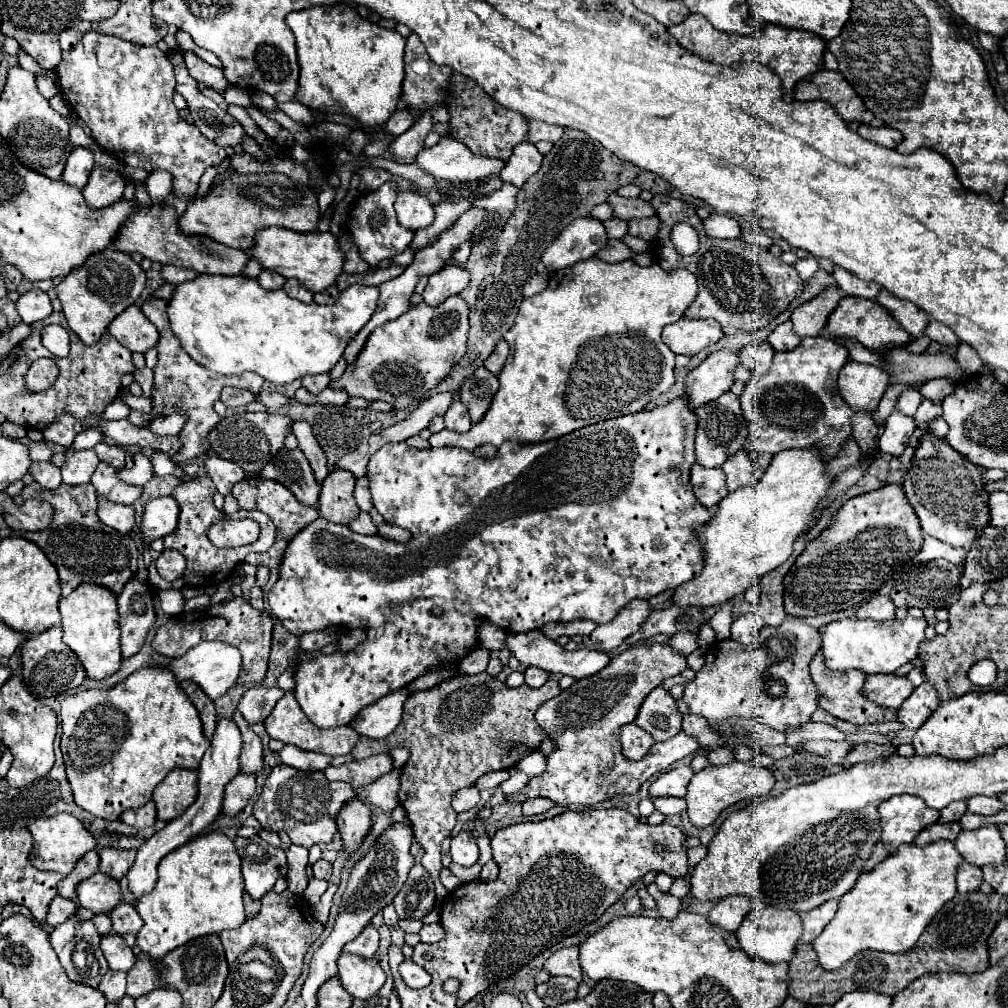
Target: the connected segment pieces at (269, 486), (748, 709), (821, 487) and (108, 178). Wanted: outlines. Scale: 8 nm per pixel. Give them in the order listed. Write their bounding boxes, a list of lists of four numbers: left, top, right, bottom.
[[232,476,320,568],[684,616,820,732],[672,450,834,608],[82,166,126,210]]

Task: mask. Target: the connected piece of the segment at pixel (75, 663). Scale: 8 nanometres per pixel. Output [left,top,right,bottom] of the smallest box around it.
[22,626,86,698]

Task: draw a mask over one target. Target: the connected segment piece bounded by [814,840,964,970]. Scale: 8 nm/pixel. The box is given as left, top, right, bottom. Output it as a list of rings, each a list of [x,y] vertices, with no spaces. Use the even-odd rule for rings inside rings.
[[[952,840],[928,846],[904,844],[872,872],[862,874],[856,886],[840,900],[836,916],[814,940],[818,958],[826,970],[840,968],[858,952],[872,948],[880,952],[908,952],[934,918],[934,914],[956,894],[956,872],[964,862]]]

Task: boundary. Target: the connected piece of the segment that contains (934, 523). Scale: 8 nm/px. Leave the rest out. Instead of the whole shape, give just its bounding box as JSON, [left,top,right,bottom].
[904,430,988,550]

